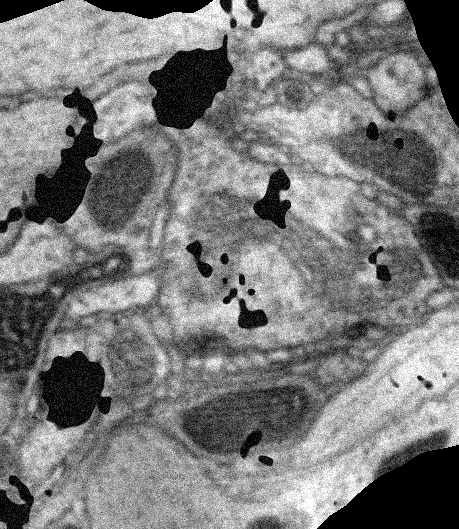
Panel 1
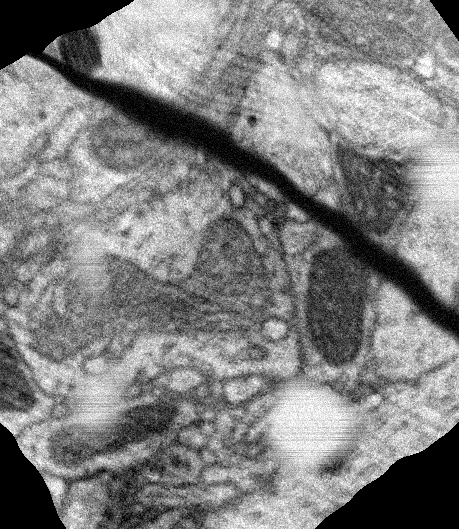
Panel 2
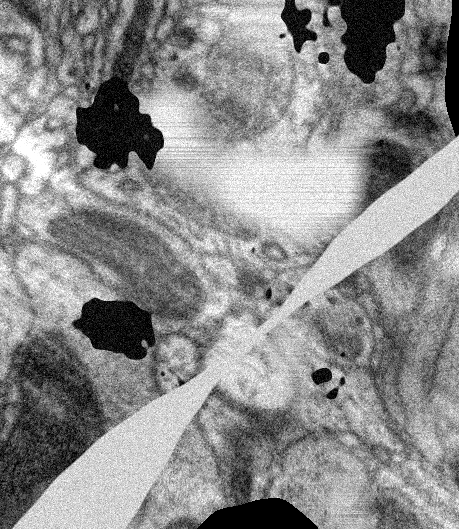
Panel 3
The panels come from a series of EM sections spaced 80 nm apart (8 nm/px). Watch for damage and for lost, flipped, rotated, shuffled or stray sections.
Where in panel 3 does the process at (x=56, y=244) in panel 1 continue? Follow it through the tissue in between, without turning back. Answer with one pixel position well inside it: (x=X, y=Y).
(x=175, y=362)

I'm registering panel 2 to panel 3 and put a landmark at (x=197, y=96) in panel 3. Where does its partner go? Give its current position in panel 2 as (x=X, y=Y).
(x=124, y=336)

